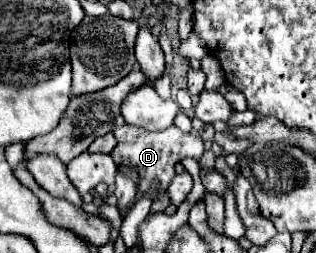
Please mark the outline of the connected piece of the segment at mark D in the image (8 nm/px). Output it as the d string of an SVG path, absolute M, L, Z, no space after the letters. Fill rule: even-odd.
M124 124L114 130L114 138L118 144L110 152L110 156L114 158L118 170L136 184L140 194L148 194L152 184L158 180L158 192L154 198L158 198L170 186L170 180L174 178L174 166L178 162L182 162L184 158L194 158L200 162L200 156L204 154L204 142L200 140L200 136L196 136L194 132L186 134L176 126L170 126L162 132L142 132L142 128Z

